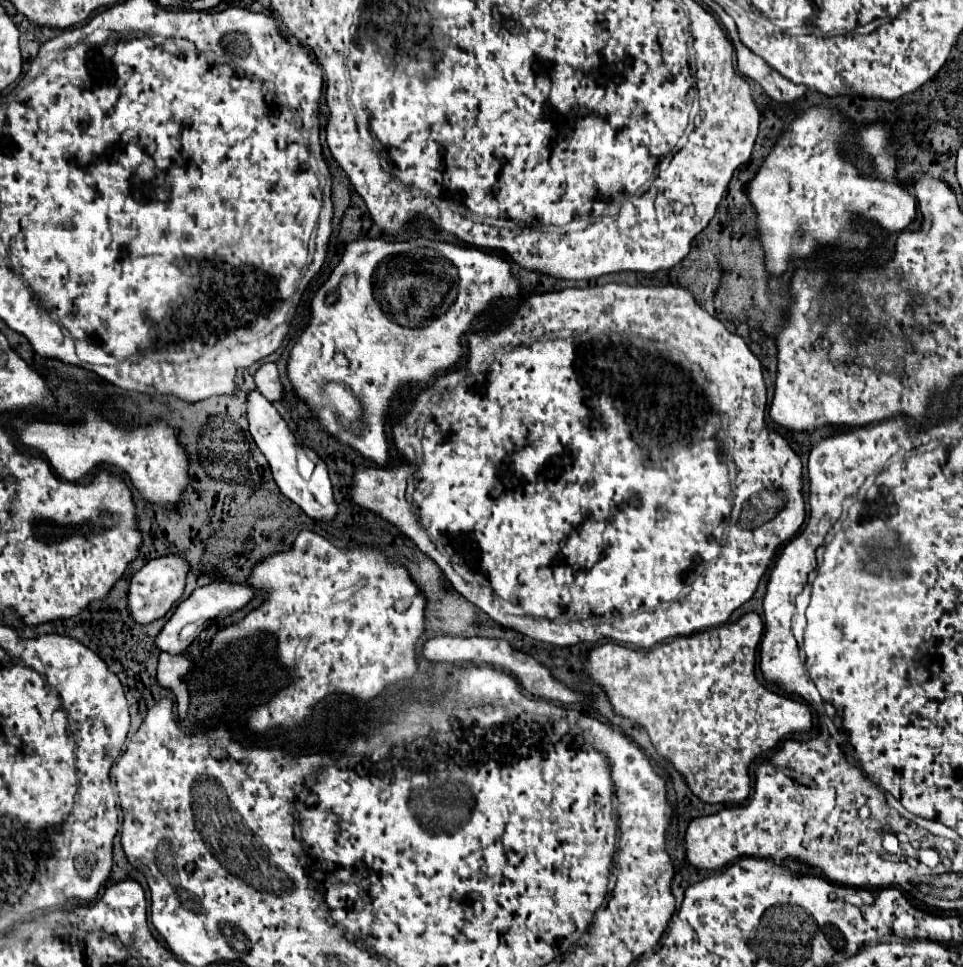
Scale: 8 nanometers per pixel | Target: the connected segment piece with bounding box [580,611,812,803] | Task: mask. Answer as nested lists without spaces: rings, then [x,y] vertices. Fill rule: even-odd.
[[[750,611],[734,623],[676,637],[652,649],[634,651],[618,643],[602,643],[586,653],[580,677],[588,677],[600,685],[614,713],[630,719],[648,733],[656,753],[684,777],[696,797],[706,803],[742,803],[750,793],[750,765],[760,755],[774,750],[782,739],[812,729],[812,711],[804,701],[774,693],[756,679],[756,650],[763,633],[760,615]],[[704,759],[714,759],[714,763],[702,767]]]

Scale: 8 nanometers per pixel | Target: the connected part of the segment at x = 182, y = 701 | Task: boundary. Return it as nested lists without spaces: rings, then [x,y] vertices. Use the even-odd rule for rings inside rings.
[[[160,653],[160,659],[158,659],[158,683],[164,689],[174,693],[180,721],[186,719],[186,711],[188,711],[188,705],[190,705],[188,679],[186,679],[190,671],[192,671],[192,663],[186,657],[182,657],[182,655],[170,657],[168,653]]]

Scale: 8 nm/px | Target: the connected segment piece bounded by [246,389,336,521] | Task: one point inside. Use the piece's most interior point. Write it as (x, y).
(270, 433)

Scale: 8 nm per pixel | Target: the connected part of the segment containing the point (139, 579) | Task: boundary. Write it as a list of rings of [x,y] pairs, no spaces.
[[[176,555],[150,559],[138,573],[134,573],[128,589],[128,609],[134,623],[146,625],[156,621],[158,617],[164,617],[172,609],[172,605],[182,597],[186,573],[188,573],[188,563]]]

